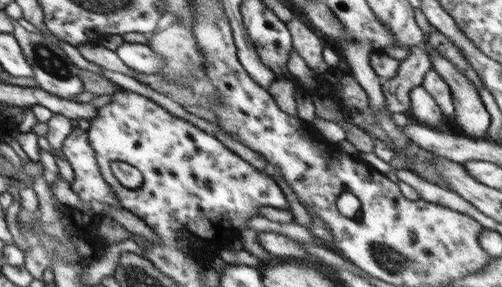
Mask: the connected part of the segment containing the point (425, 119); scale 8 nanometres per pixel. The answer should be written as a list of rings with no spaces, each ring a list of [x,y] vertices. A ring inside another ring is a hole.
[[[422,85],[414,87],[409,92],[409,95],[411,113],[416,117],[417,121],[424,125],[437,127],[437,129],[444,127],[447,129],[447,133],[453,133],[453,129],[451,129],[441,108]],[[445,125],[448,125],[448,127],[445,127]]]

